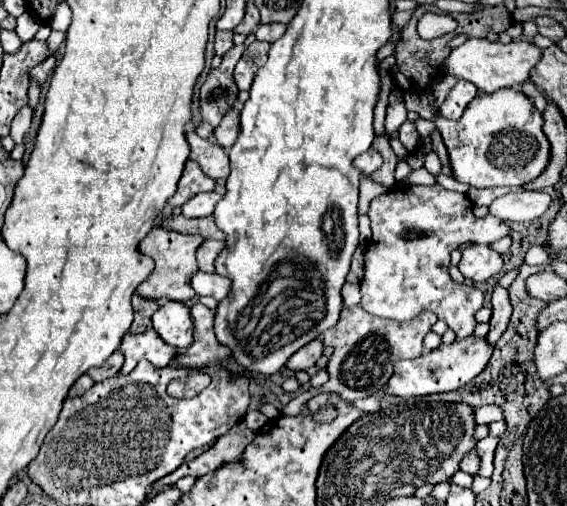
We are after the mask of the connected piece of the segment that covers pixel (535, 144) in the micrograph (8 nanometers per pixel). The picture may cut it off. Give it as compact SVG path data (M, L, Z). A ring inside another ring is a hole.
M499 88L491 94L477 94L459 120L443 118L439 110L433 110L423 92L407 92L405 106L437 126L457 182L465 182L473 188L519 188L535 180L549 162L549 142L541 130L543 116L521 90Z

